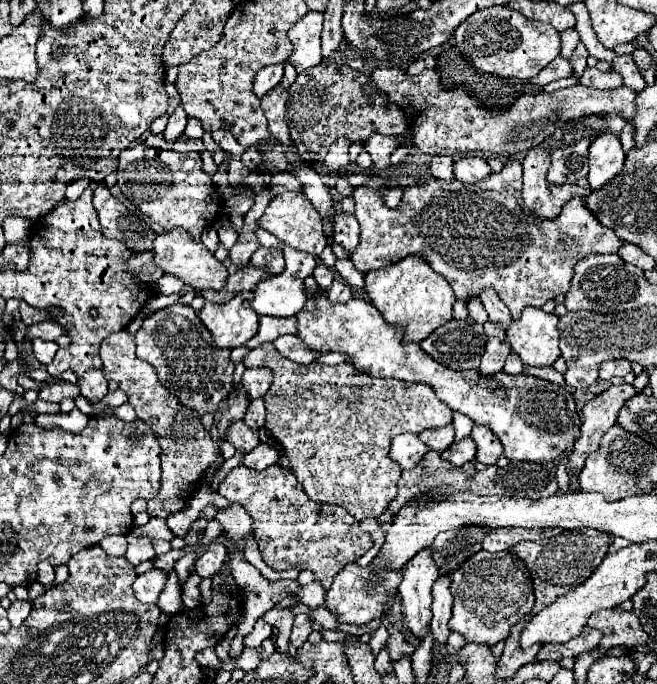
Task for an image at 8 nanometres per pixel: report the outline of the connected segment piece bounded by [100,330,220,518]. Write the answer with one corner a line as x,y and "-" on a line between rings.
126,330
114,332
100,344
100,358
104,362
104,374
108,380
114,380
122,392
128,396
128,404
136,410
136,416
146,422
152,432
158,436
162,454
162,488
156,498
148,500
148,514
166,518
168,514
174,514
182,508
168,508
172,500
178,498
190,498
190,494
196,492
200,486
202,474
214,460
220,458
220,448
210,438
210,432
202,426
202,420
198,412
192,412
192,408
184,408
176,396
172,396
158,380
156,370
148,364
138,360
134,354
134,336

